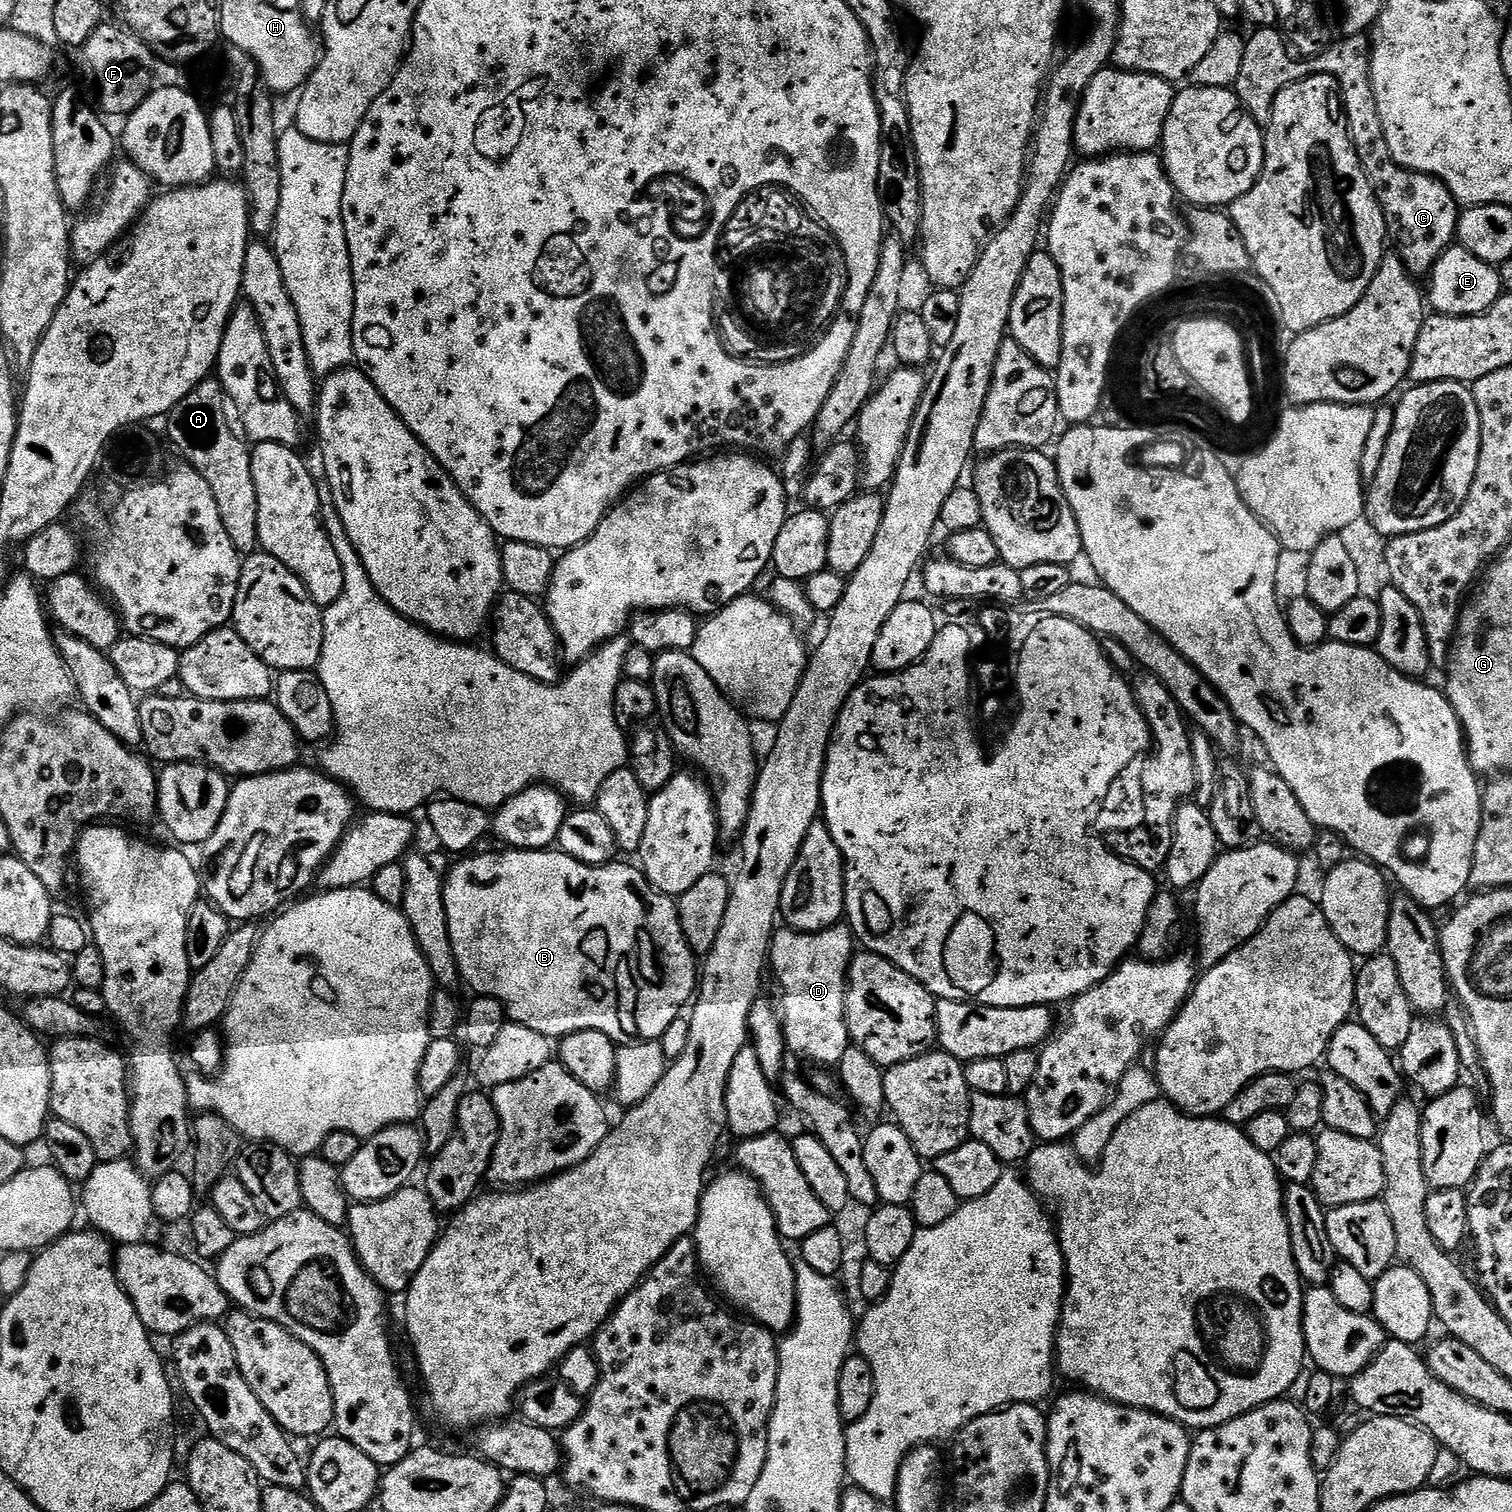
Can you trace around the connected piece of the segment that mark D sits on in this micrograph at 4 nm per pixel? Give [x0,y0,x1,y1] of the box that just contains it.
[770,922,854,1066]

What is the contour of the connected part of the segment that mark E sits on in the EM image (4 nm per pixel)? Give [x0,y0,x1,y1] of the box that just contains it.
[1426,246,1502,316]

